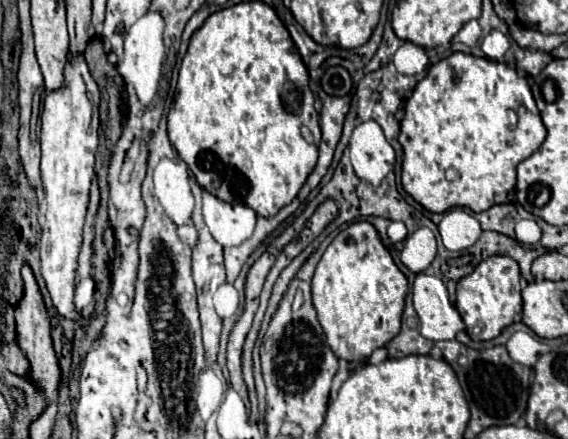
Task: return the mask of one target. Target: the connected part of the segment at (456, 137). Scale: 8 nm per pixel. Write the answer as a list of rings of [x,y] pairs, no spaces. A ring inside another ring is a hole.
[[[454,52],[428,70],[426,78],[418,82],[406,102],[398,138],[404,150],[402,186],[430,212],[446,212],[452,206],[484,212],[508,200],[508,194],[516,184],[518,162],[536,152],[544,138],[546,126],[542,124],[526,78],[520,78],[506,62]]]

